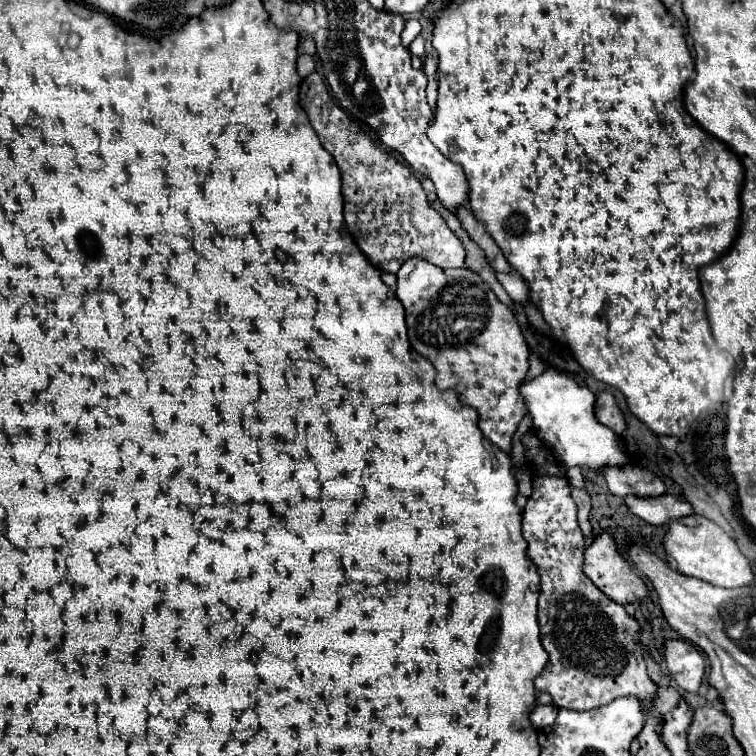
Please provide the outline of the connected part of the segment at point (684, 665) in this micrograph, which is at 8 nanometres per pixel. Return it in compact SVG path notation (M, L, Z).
M681 639L667 641L665 661L669 673L681 689L695 693L701 687L701 681L705 677L705 657L693 643Z

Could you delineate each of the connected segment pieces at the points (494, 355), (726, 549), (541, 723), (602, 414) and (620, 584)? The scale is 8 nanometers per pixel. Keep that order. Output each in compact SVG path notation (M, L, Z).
M423 259L403 263L395 293L405 307L411 347L437 369L435 385L441 391L455 389L465 405L477 409L483 435L509 453L513 433L525 415L519 385L529 371L529 349L515 315L475 271L439 271Z
M691 515L687 519L675 519L675 523L669 523L663 545L665 551L677 561L679 571L687 577L703 579L719 587L743 587L755 579L751 563L739 551L737 543L719 525L701 515Z
M537 705L531 713L531 723L537 727L537 729L543 729L543 727L549 727L553 725L555 717L557 717L557 707L555 705Z
M601 393L597 397L595 415L597 415L599 423L613 429L617 435L621 435L625 431L625 417L623 417L623 413L621 413L621 409L611 393Z
M601 533L593 539L593 543L587 547L585 551L585 569L587 577L615 603L635 603L641 601L647 595L647 585L643 583L643 579L633 571L631 563L617 551L615 539L611 533Z

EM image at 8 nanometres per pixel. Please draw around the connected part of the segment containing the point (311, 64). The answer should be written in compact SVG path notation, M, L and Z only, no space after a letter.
M307 53L299 55L297 71L299 71L299 75L301 75L301 77L307 77L309 73L313 73L313 71L315 71L315 59L313 59L311 55L307 55Z

